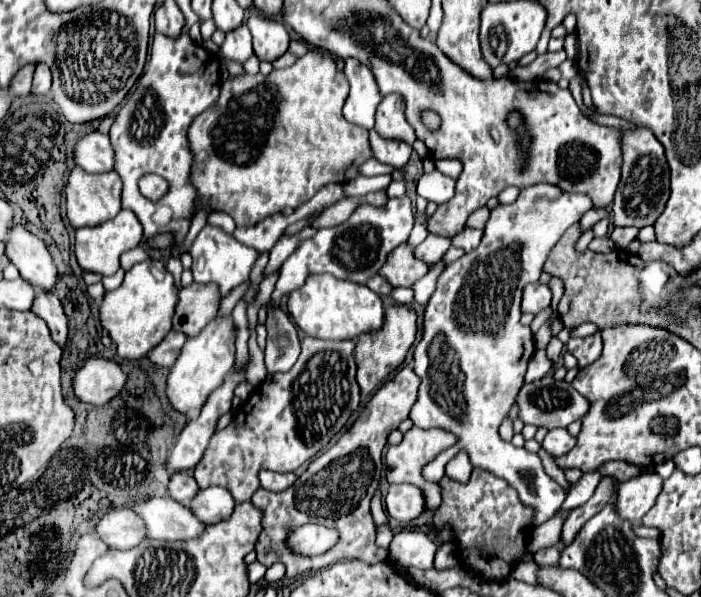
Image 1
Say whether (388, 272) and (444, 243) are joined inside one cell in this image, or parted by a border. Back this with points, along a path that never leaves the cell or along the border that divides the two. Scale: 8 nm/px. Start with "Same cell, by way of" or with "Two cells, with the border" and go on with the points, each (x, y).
Two cells, with the border (414, 247), (414, 256), (418, 260), (425, 262), (429, 267)

